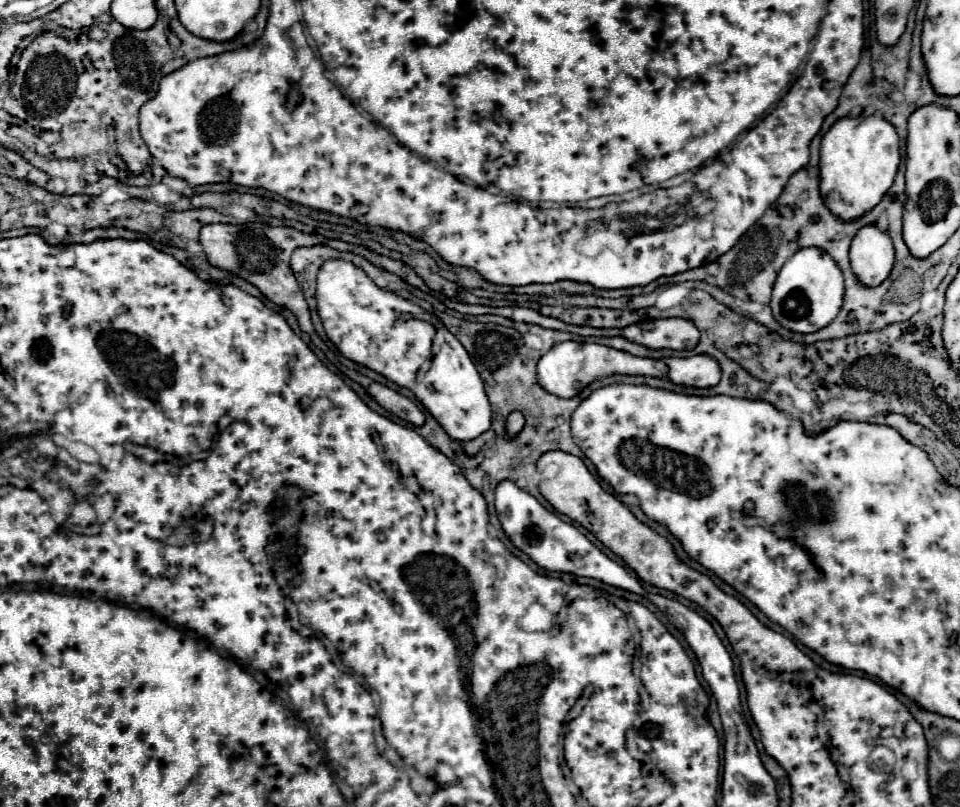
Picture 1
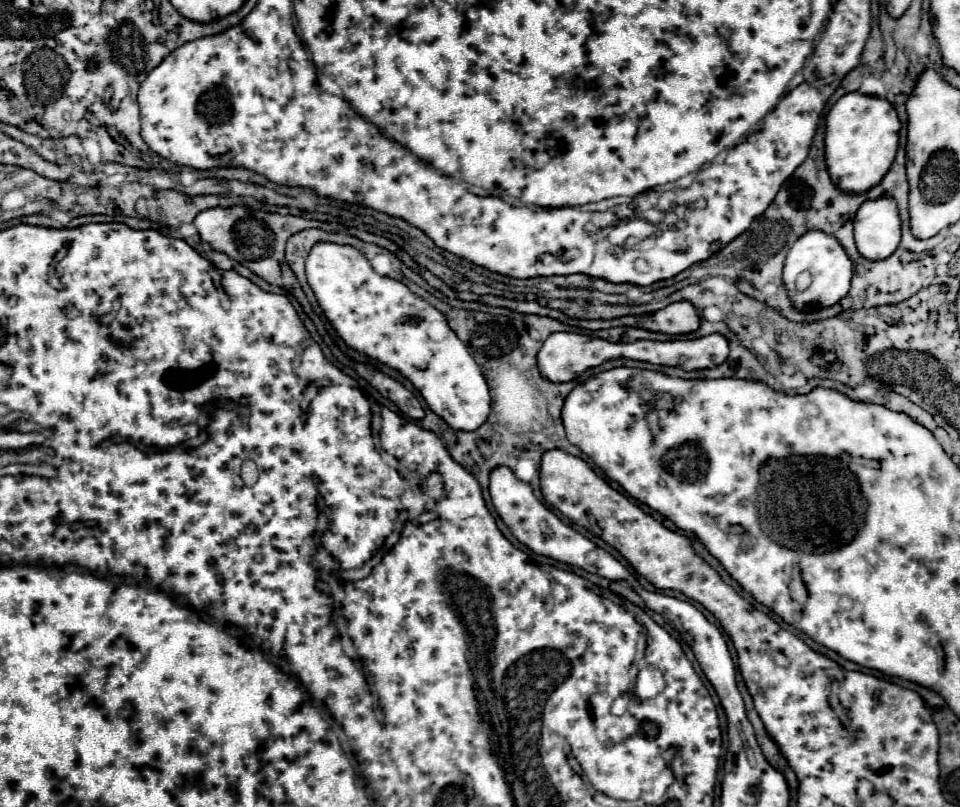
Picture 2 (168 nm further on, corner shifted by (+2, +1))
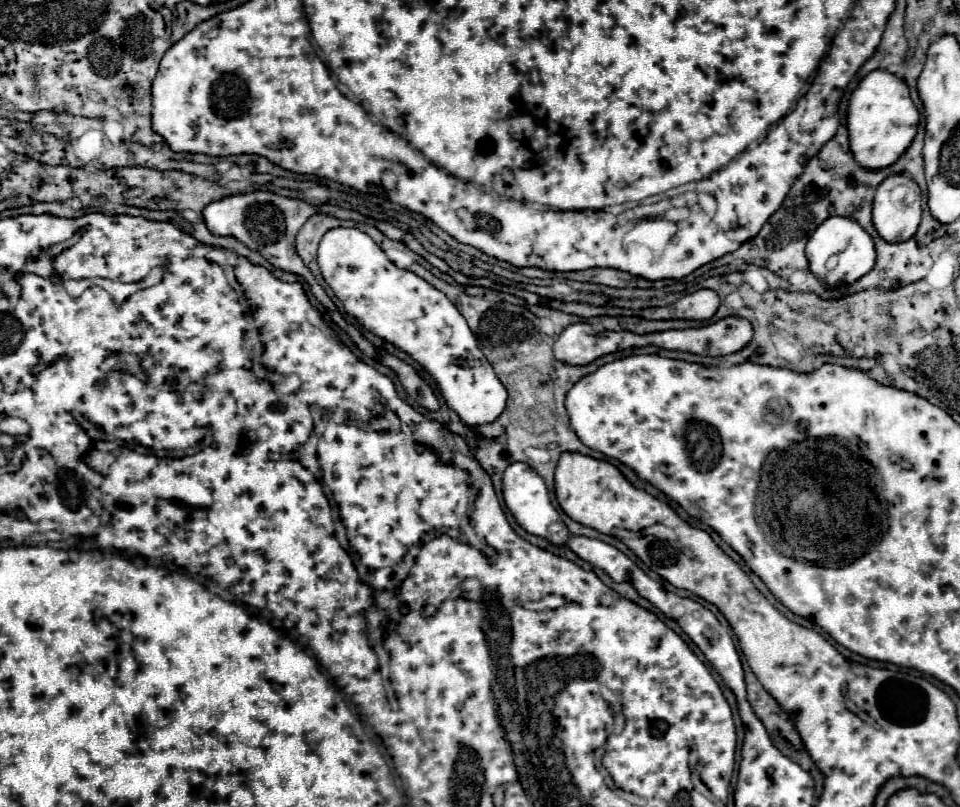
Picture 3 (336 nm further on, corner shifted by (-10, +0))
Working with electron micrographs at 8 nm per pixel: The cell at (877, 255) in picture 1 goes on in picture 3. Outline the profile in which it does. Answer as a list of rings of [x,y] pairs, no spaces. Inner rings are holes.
[[[905,174],[887,176],[877,186],[873,202],[873,224],[877,232],[887,242],[903,242],[917,232],[919,222],[921,222],[921,188],[917,186],[917,182]]]

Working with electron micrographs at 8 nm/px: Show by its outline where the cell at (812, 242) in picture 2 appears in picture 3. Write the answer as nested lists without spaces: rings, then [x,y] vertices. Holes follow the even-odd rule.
[[[831,216],[831,218],[827,218],[815,230],[815,234],[809,238],[809,244],[807,244],[805,252],[807,252],[807,258],[809,258],[813,274],[827,274],[829,282],[837,280],[837,282],[851,284],[851,282],[855,282],[863,274],[867,274],[875,266],[875,244],[873,244],[873,238],[853,218],[847,218],[847,216]],[[833,254],[839,256],[839,264],[837,264],[837,268],[833,268],[835,272],[825,268],[827,258],[833,256]]]

